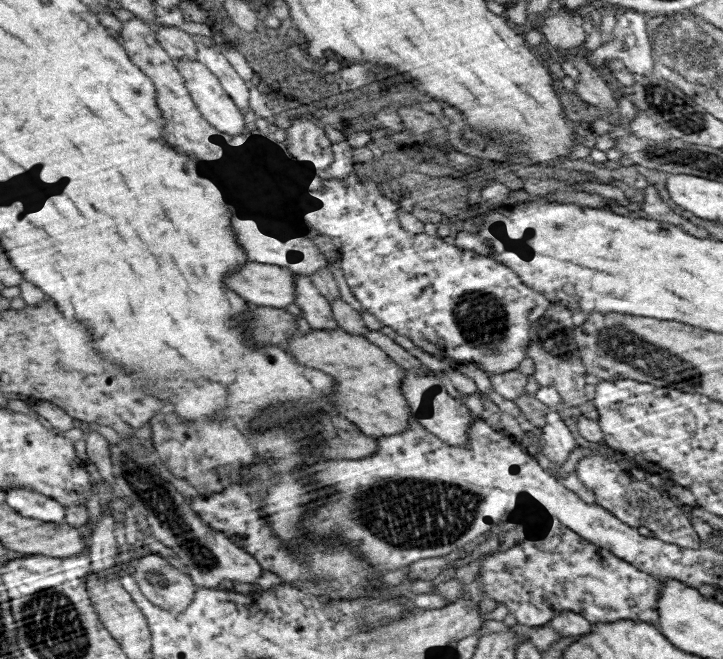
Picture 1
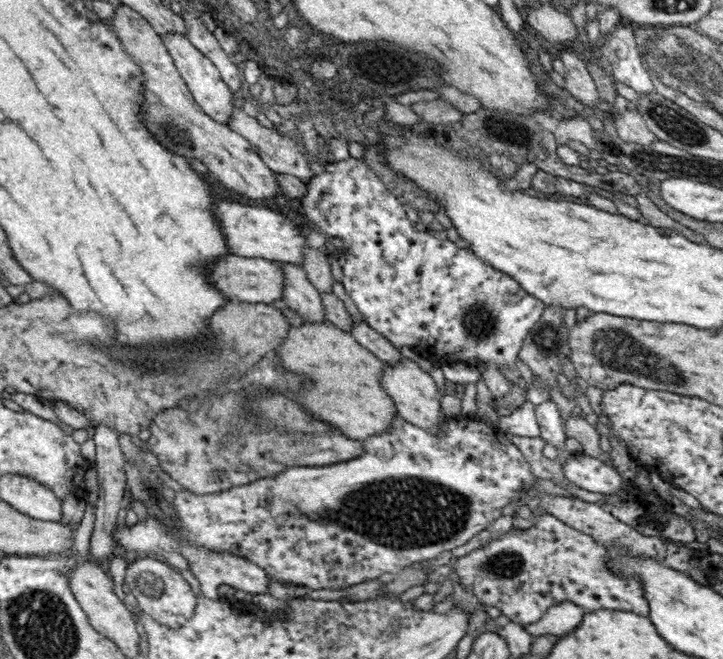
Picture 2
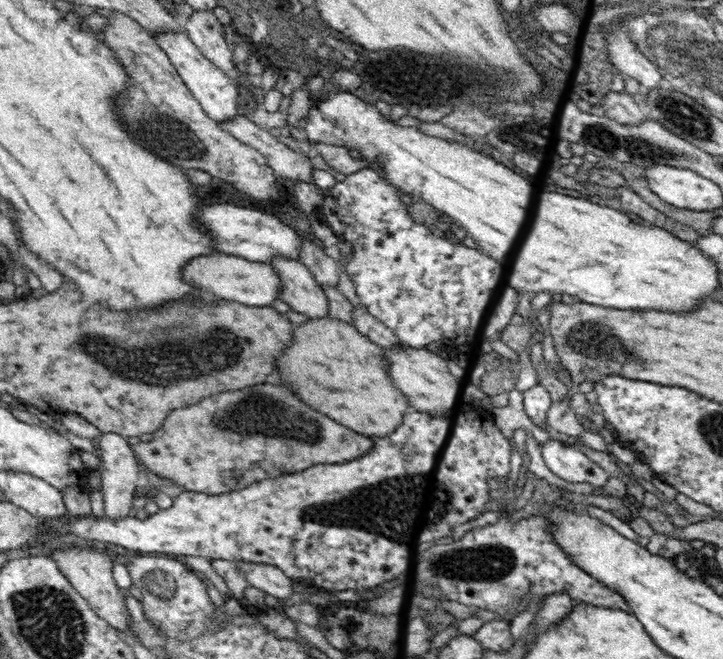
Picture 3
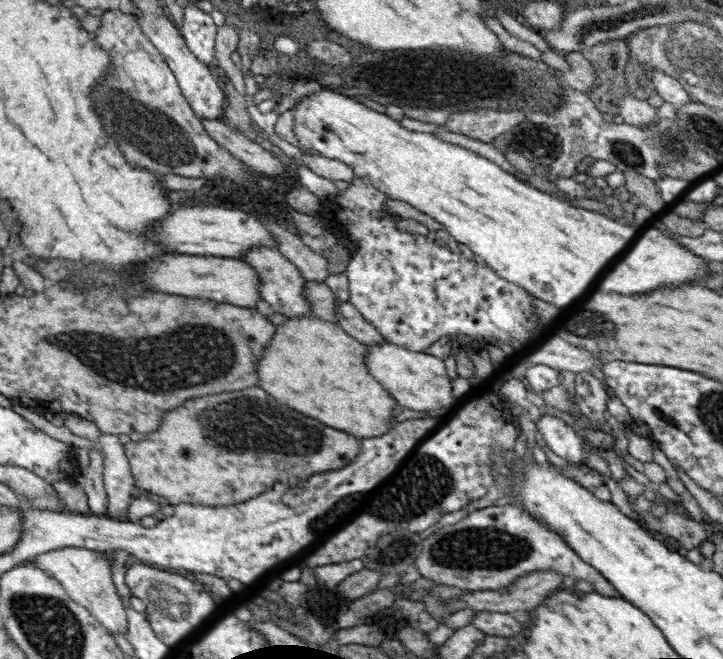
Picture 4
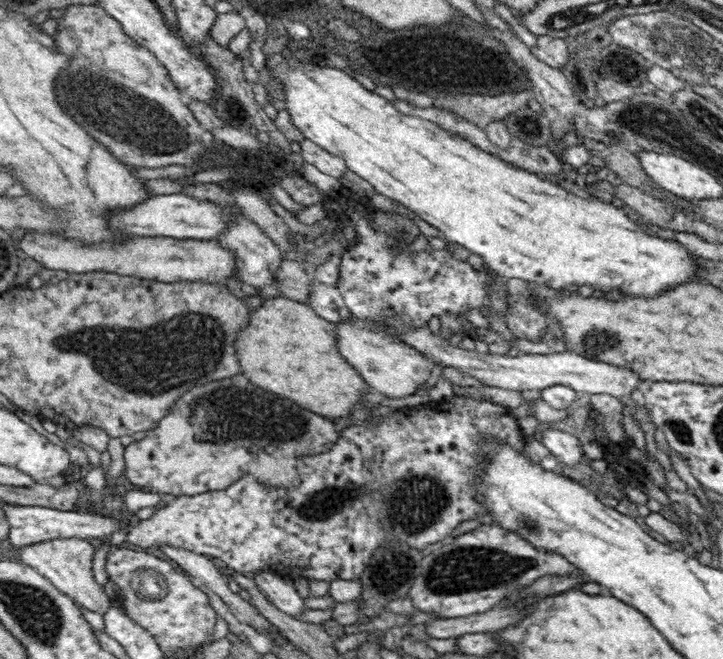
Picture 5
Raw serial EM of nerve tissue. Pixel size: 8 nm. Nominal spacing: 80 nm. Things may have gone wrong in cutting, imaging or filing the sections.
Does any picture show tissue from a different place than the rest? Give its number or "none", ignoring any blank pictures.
none

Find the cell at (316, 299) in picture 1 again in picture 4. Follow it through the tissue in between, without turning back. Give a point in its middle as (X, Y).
(281, 287)

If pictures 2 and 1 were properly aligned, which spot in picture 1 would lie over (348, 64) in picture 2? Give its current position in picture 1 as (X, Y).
(352, 75)

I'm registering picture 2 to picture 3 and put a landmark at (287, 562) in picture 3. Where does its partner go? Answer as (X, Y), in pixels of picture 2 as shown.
(273, 564)

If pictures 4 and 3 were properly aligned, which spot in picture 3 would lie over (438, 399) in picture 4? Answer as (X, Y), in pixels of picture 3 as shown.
(437, 393)

